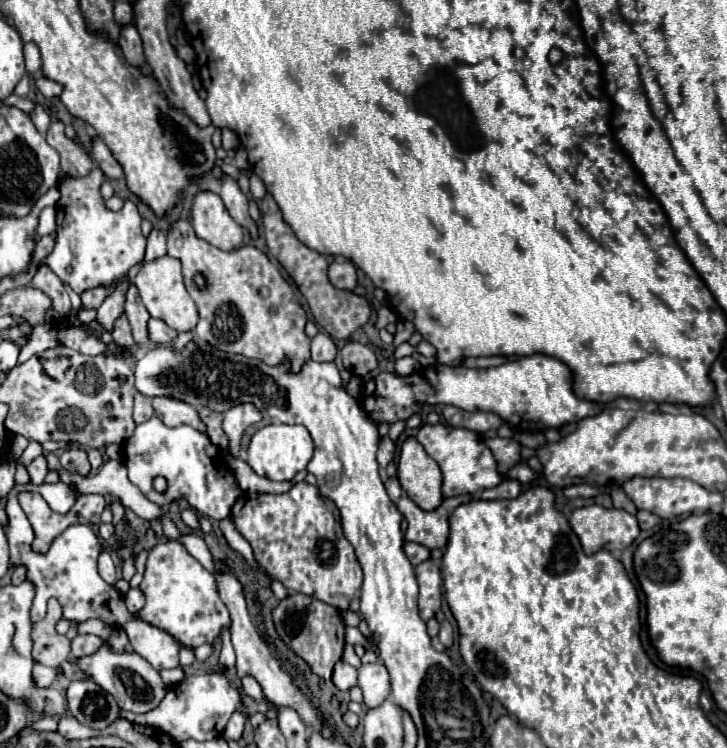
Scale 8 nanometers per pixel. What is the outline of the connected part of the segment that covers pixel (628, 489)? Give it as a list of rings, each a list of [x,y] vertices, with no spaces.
[[[635,476],[623,484],[625,494],[635,502],[639,510],[647,510],[657,514],[659,518],[673,518],[691,514],[695,510],[709,510],[711,508],[711,492],[699,486],[693,480],[685,478],[641,478]]]

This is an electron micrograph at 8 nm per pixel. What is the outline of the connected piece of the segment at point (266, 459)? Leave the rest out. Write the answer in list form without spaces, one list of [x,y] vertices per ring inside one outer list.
[[[269,424],[257,430],[249,442],[247,464],[269,480],[293,480],[297,472],[305,470],[307,462],[313,456],[313,442],[305,426],[289,426],[289,424]]]

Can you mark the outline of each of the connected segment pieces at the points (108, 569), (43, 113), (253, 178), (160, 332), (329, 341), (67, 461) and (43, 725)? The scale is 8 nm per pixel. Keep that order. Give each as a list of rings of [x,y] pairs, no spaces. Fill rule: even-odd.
[[[101,552],[101,556],[99,556],[99,574],[107,584],[117,582],[117,572],[115,572],[113,560],[111,560],[111,556],[107,552]]]
[[[35,104],[35,110],[29,114],[29,118],[33,120],[37,132],[47,132],[47,128],[51,124],[51,118],[49,118],[49,112],[41,104]]]
[[[254,173],[251,174],[249,179],[250,179],[250,193],[251,193],[252,198],[255,200],[262,199],[267,192],[264,183]]]
[[[151,318],[149,320],[149,338],[157,344],[167,344],[171,340],[177,338],[177,332],[173,328],[169,328],[163,320],[155,320]]]
[[[319,332],[311,340],[311,360],[315,360],[315,362],[333,362],[335,354],[337,354],[337,346],[335,346],[335,342],[329,334]]]
[[[71,446],[69,450],[65,450],[61,456],[59,456],[61,464],[65,468],[69,468],[71,472],[77,472],[77,474],[91,474],[91,464],[87,460],[87,452],[77,448],[77,446]]]
[[[43,716],[41,720],[37,720],[37,722],[29,724],[29,728],[31,728],[31,730],[35,730],[35,732],[57,731],[58,720],[59,718],[57,718],[57,716]]]

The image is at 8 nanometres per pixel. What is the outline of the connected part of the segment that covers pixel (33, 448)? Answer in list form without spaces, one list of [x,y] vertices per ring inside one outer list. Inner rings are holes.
[[[29,442],[29,446],[27,446],[25,452],[19,456],[17,462],[21,462],[21,464],[29,464],[33,458],[37,458],[37,456],[41,456],[41,454],[43,454],[41,444],[39,444],[39,442]]]

